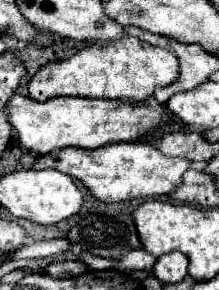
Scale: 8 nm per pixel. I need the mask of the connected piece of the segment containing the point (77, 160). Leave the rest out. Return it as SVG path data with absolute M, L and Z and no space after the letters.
M108 143L98 149L80 149L80 147L64 147L56 149L50 155L42 155L36 159L32 169L56 169L64 175L78 179L98 201L116 203L116 201L132 201L146 197L168 195L182 183L182 173L190 167L186 159L170 159L148 143Z

